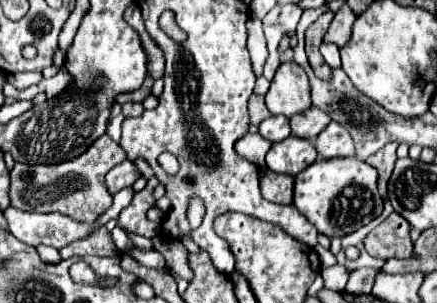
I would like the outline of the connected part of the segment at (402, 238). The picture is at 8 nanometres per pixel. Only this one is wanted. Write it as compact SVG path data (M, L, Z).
M392 212L380 226L376 226L364 238L364 250L382 260L390 258L410 258L412 256L412 240L410 240L410 224L400 218L400 214Z

